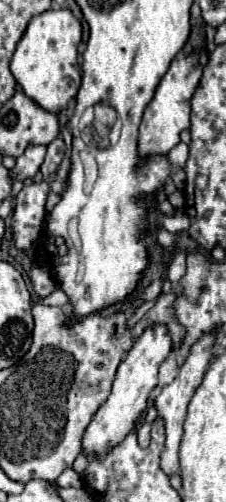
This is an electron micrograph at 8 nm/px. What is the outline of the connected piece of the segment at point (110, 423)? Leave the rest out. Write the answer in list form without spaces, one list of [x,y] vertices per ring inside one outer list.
[[[149,325],[143,331],[143,335],[133,343],[133,347],[129,349],[129,353],[125,355],[125,359],[117,367],[117,373],[113,377],[111,395],[97,409],[97,413],[93,415],[93,419],[91,419],[91,423],[89,423],[87,431],[85,431],[83,451],[89,457],[91,455],[103,455],[103,453],[107,453],[111,447],[119,445],[135,429],[137,419],[141,417],[141,413],[147,407],[149,393],[157,385],[159,365],[167,359],[169,351],[171,351],[171,335],[169,335],[167,325]]]

